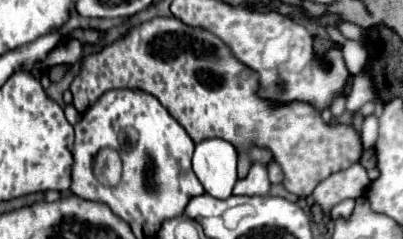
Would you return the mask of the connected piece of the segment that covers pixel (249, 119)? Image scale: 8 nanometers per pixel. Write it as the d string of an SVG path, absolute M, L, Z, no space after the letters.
M172 16L148 20L128 30L128 34L118 38L116 42L104 46L100 52L88 54L82 60L80 74L74 78L70 86L72 96L74 96L74 106L80 112L86 112L86 108L90 108L102 94L110 90L118 90L118 88L142 90L142 92L156 96L160 104L170 112L170 116L176 118L178 124L188 132L194 144L206 138L222 138L222 140L232 142L234 146L240 146L242 158L248 154L248 148L252 144L270 148L274 154L274 162L282 166L284 188L296 194L298 198L308 198L324 178L328 178L334 172L340 172L342 168L352 166L354 162L360 162L360 156L362 156L362 142L360 142L358 132L352 126L346 126L346 124L326 126L318 110L304 102L272 106L270 102L258 98L256 72L240 64L220 38L216 38L214 34L202 28L190 28Z

